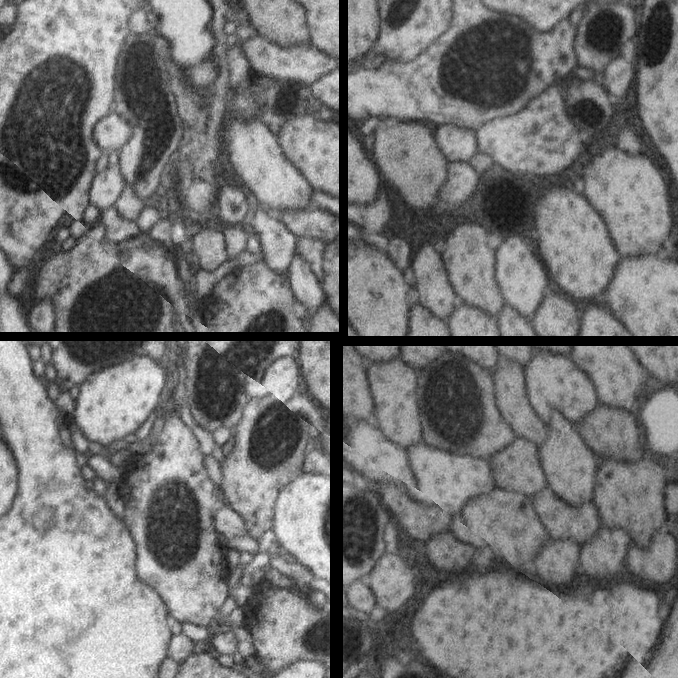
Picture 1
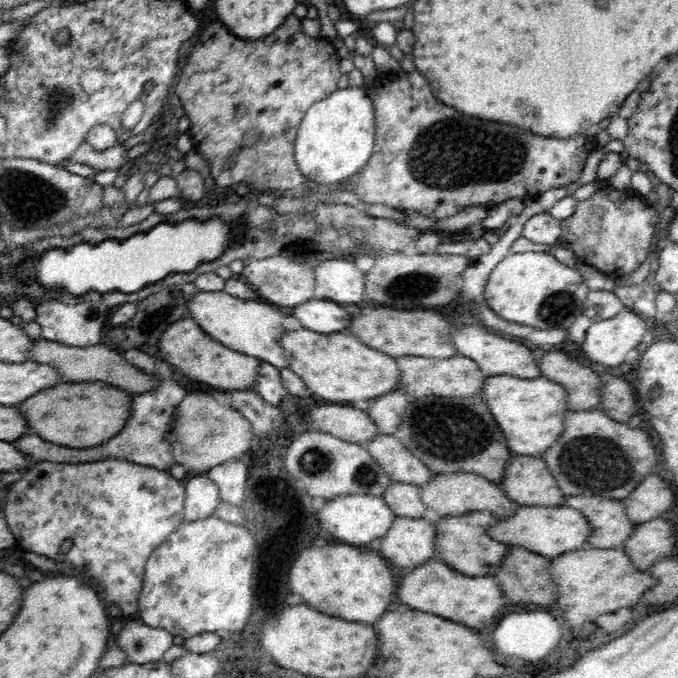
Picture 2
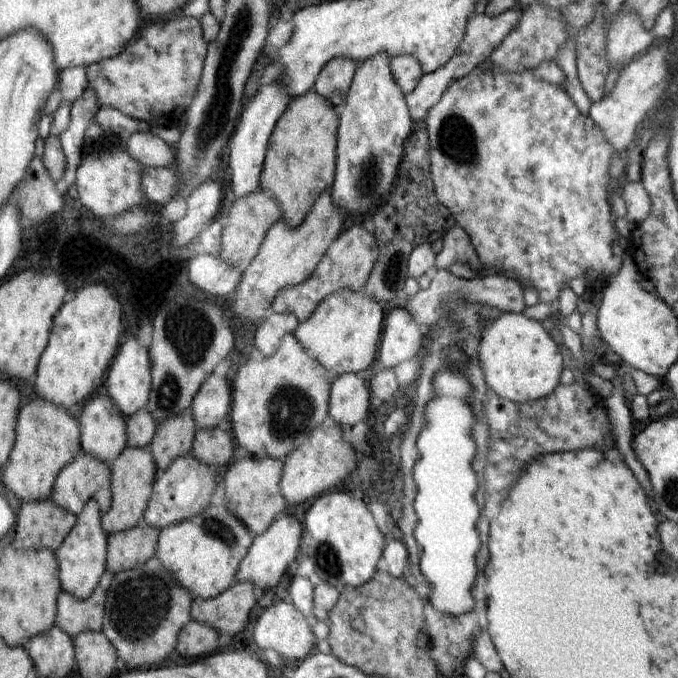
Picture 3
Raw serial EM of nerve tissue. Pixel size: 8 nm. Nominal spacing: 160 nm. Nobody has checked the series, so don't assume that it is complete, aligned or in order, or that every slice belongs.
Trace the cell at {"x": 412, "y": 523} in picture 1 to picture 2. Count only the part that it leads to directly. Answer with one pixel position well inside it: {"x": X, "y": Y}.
{"x": 585, "y": 382}

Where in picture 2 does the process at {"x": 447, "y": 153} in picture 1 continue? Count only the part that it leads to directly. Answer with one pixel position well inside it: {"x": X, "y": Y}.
{"x": 202, "y": 496}

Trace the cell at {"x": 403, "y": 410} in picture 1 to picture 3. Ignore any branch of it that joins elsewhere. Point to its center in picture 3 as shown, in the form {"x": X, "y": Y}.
{"x": 253, "y": 493}

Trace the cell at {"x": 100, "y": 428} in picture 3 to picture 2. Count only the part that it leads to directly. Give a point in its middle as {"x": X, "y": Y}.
{"x": 410, "y": 541}

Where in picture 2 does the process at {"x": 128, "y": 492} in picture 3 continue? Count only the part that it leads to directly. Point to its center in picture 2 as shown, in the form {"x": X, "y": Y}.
{"x": 451, "y": 493}

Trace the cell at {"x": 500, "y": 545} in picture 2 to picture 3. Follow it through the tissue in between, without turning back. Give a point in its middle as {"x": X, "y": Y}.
{"x": 88, "y": 479}

